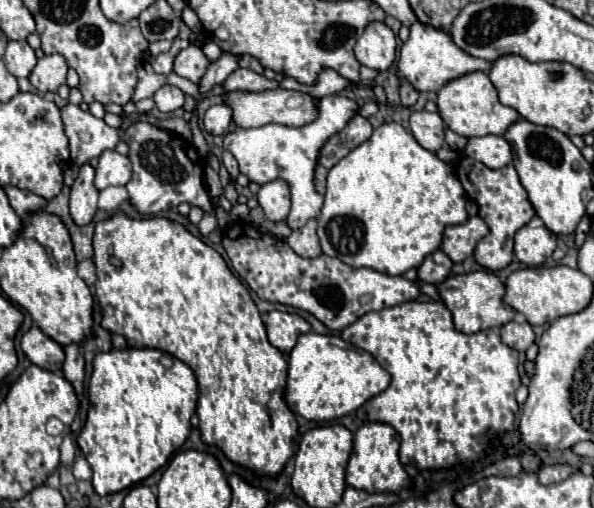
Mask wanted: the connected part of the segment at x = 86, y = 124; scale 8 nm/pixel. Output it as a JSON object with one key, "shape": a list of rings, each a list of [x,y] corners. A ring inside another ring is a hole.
{"shape":[[[72,103],[62,109],[62,121],[76,165],[92,161],[104,149],[114,149],[122,139],[120,129],[108,127],[104,119],[96,119],[92,113],[82,111],[78,105]]]}

